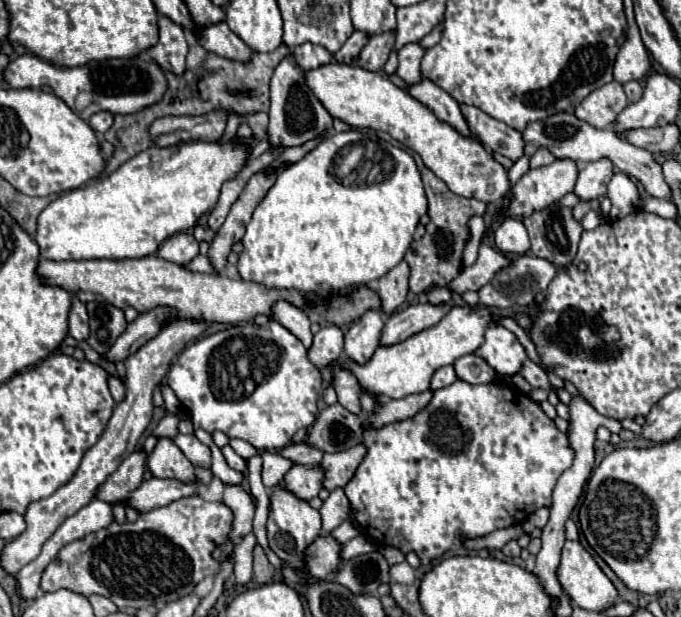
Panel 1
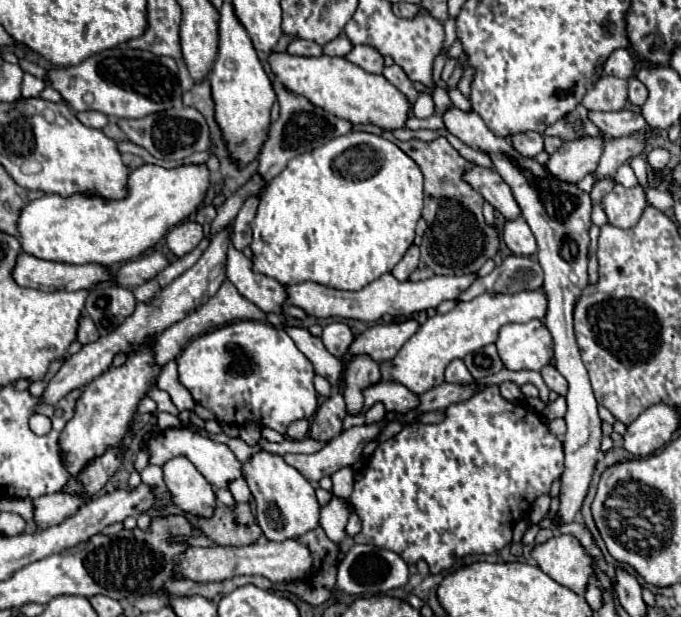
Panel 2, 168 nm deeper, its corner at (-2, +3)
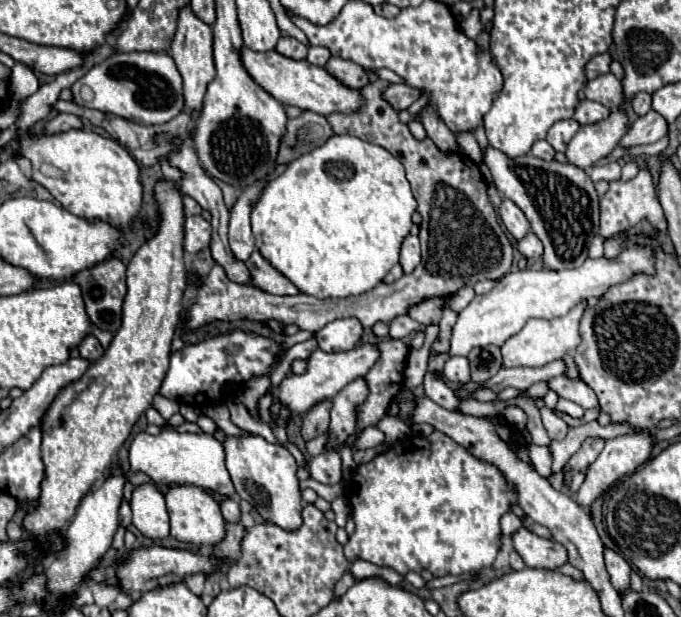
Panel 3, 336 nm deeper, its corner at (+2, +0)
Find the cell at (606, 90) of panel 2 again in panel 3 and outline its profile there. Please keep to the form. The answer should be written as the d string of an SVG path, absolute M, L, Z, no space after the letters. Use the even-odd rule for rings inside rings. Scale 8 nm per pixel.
M602 74L594 80L588 80L588 84L584 88L584 96L588 100L600 102L602 106L606 106L610 110L618 110L618 106L624 100L622 82L614 74Z

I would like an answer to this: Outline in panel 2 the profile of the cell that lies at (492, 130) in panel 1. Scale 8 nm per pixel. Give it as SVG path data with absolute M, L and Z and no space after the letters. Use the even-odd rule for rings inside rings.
M528 131L526 135L514 135L514 139L510 141L516 147L516 151L520 151L526 157L536 157L544 149L544 137L534 131Z

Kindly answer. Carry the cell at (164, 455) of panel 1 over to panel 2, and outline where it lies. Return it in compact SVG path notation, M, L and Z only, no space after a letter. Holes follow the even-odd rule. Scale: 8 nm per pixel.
M170 459L170 463L164 465L164 481L180 513L212 517L216 509L214 489L188 459Z

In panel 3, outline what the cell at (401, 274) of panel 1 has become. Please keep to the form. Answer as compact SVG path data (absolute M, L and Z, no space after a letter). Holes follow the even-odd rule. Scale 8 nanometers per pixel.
M406 236L402 242L402 252L400 252L400 266L404 274L410 274L420 262L420 242L418 236Z

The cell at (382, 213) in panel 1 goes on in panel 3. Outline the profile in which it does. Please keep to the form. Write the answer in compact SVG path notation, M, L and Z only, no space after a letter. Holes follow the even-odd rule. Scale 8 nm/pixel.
M334 134L326 144L322 144L320 148L314 148L312 152L300 156L298 160L294 160L280 176L276 176L264 190L262 198L258 200L258 204L252 210L252 234L256 240L256 248L260 250L260 254L278 270L282 272L300 292L316 296L316 298L344 298L344 296L358 296L362 292L372 290L378 282L382 282L382 278L390 272L390 268L394 264L398 264L398 256L400 256L400 246L402 240L406 238L406 234L410 234L412 228L412 214L416 212L416 198L410 190L410 182L406 178L406 170L402 166L402 162L398 162L398 158L394 158L388 150L384 150L382 146L364 142L360 138L354 136L338 136Z

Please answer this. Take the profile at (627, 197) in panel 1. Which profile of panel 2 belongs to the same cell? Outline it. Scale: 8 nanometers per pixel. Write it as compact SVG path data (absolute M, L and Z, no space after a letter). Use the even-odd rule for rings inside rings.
M624 163L624 165L616 171L614 181L616 181L616 183L622 183L624 187L634 187L634 185L638 185L636 175L634 175L634 171L632 171L632 167L630 167L628 163Z

